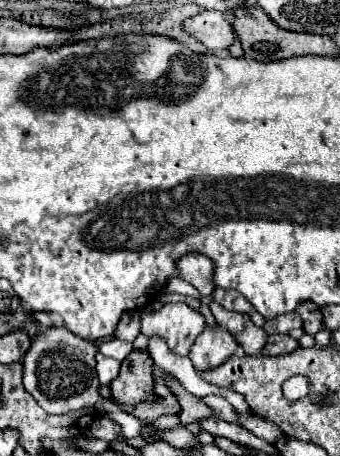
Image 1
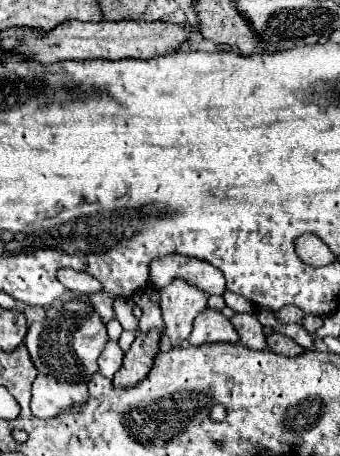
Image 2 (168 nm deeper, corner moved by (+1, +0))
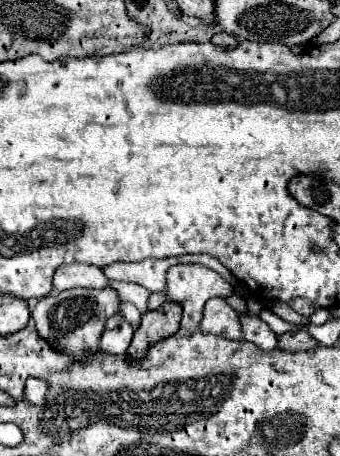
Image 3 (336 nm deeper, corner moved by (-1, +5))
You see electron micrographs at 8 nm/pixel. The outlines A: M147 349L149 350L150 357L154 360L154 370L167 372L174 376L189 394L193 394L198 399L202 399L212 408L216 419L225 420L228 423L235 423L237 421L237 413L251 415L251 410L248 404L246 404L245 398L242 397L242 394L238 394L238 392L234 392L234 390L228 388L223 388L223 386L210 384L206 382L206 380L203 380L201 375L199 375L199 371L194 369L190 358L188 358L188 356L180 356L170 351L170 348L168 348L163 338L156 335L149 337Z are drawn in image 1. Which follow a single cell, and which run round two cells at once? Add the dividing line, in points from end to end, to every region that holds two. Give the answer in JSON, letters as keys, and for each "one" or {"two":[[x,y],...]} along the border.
{"A":{"two":[[201,398],[209,393],[221,396],[236,413]]}}

